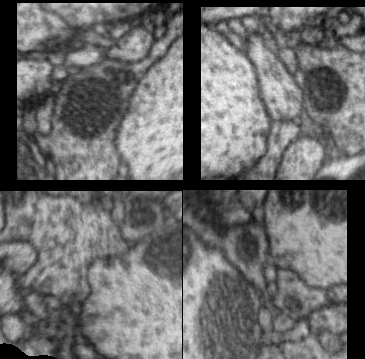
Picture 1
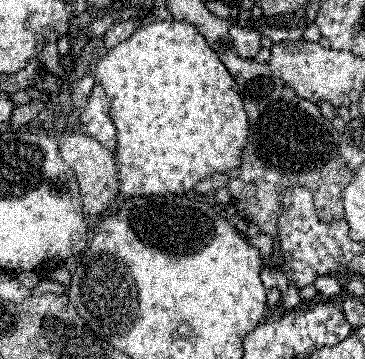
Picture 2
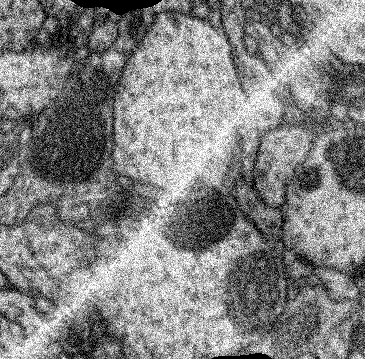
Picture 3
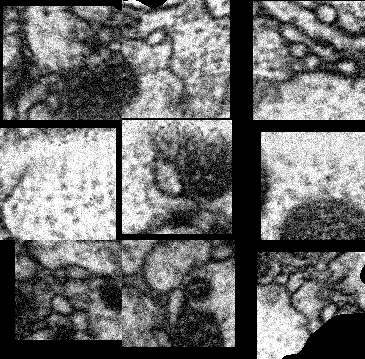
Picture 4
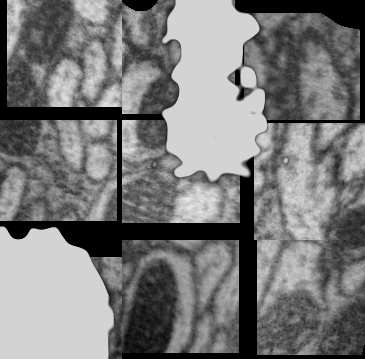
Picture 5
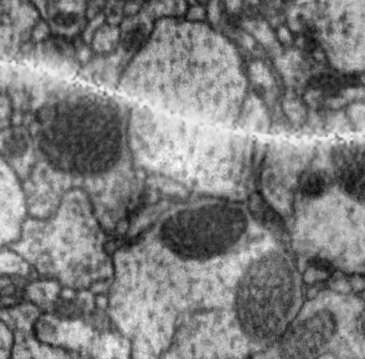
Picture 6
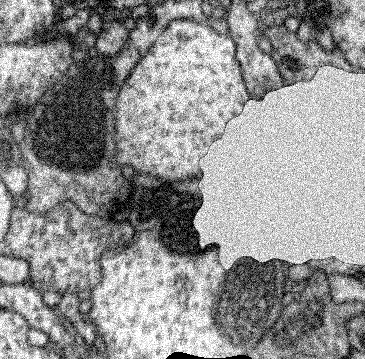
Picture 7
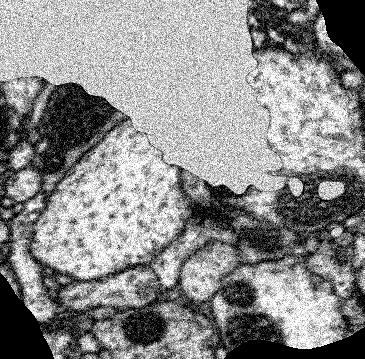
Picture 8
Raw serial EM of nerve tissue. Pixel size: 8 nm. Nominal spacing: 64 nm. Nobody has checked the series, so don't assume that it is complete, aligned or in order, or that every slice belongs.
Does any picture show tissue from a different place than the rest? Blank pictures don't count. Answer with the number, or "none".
5

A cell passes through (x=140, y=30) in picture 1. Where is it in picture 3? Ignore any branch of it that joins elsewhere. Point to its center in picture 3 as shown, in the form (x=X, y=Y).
(x=104, y=34)

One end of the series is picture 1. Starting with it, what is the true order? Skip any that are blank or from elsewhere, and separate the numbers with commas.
1, 8, 4, 7, 3, 6, 2

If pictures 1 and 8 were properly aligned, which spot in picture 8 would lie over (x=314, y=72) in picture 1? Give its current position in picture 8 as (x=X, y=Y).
(x=129, y=327)

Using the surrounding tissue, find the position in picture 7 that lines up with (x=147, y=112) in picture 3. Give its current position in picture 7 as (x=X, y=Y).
(x=156, y=107)

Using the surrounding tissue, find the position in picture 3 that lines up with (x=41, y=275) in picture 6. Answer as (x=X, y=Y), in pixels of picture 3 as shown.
(x=12, y=287)

